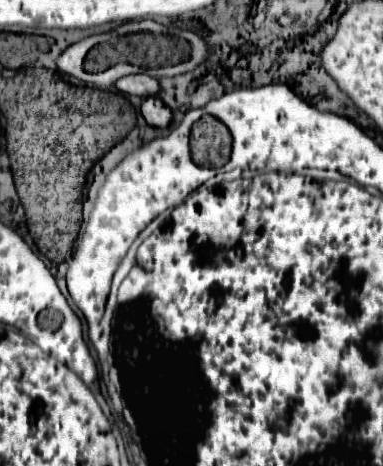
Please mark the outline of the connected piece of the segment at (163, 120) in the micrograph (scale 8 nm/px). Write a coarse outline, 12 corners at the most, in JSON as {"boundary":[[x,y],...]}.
{"boundary":[[157,96],[143,100],[141,114],[147,124],[165,128],[171,110]]}

